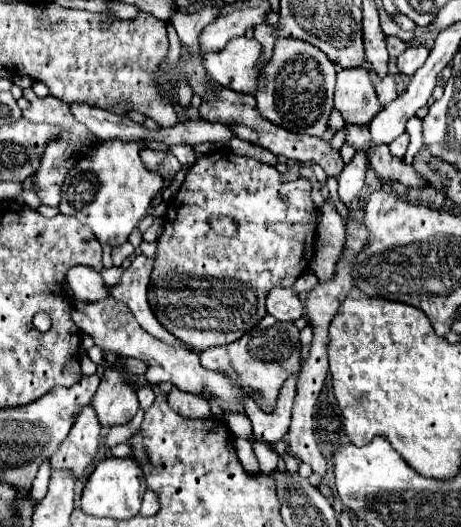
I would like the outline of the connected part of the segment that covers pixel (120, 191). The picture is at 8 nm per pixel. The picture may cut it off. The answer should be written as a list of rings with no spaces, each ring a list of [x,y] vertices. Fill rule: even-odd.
[[[145,140],[101,142],[91,150],[89,158],[79,160],[63,182],[67,194],[63,194],[59,210],[63,214],[73,214],[81,224],[89,226],[103,246],[117,248],[125,244],[133,228],[147,214],[153,196],[163,188],[163,178],[143,166],[139,158],[141,148],[145,148]]]

